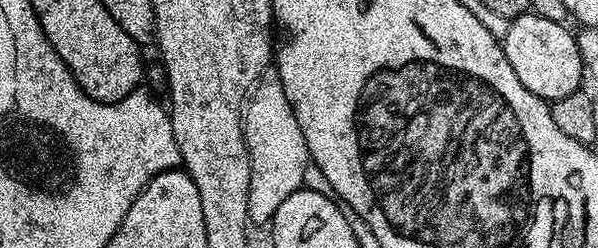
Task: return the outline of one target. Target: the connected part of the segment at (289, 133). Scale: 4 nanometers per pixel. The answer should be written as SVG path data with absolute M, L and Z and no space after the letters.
M271 66L262 72L261 78L252 89L252 95L244 108L244 131L246 133L246 149L250 155L250 189L248 190L248 214L256 225L269 225L274 219L276 210L280 210L284 198L297 192L304 182L304 170L311 164L310 151L304 142L304 134L300 130L300 122L296 122L296 114L288 102L288 94L284 94L284 86L280 82L277 67Z

